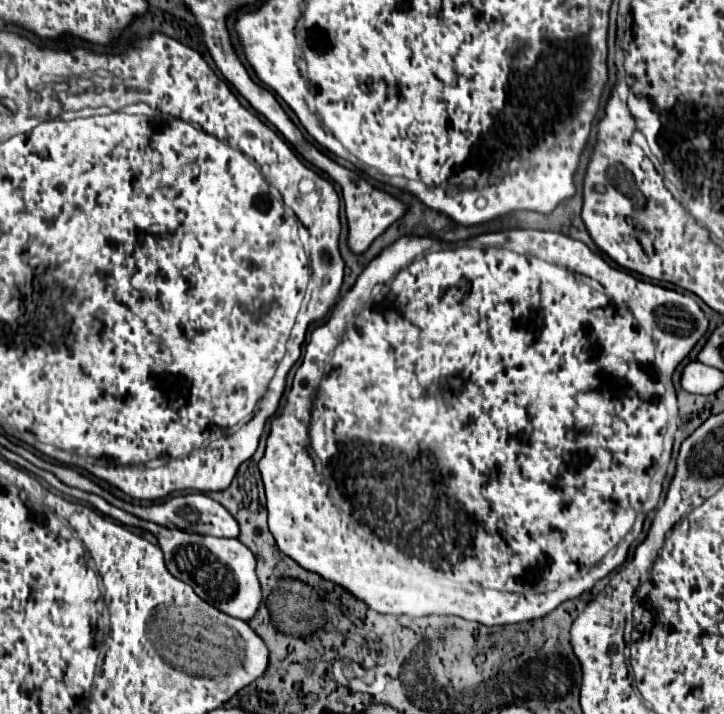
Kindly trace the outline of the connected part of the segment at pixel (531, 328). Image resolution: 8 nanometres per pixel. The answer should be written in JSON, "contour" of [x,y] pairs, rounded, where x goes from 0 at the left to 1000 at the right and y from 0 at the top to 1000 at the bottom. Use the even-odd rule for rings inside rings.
{"contour":[[[704,318],[630,340],[610,340],[594,332],[552,332],[503,374],[486,405],[461,427],[453,450],[431,464],[395,567],[373,592],[367,634],[356,648],[370,699],[373,746],[392,777],[423,800],[470,819],[478,831],[528,861],[630,861],[674,878],[754,864],[773,842],[801,836],[807,828],[815,828],[826,811],[858,793],[867,779],[862,776],[885,746],[894,720],[907,711],[931,609],[939,597],[930,591],[941,590],[938,578],[924,577],[934,571],[935,559],[934,548],[924,552],[927,557],[917,555],[920,536],[975,464],[978,447],[956,416],[881,394],[865,380],[843,374],[804,338],[787,335],[778,326]],[[423,595],[425,618],[428,612],[461,618],[461,623],[450,623],[450,629],[461,634],[461,651],[467,651],[472,662],[450,665],[452,653],[428,623],[423,632]],[[485,724],[500,724],[497,734],[482,732]]]}

